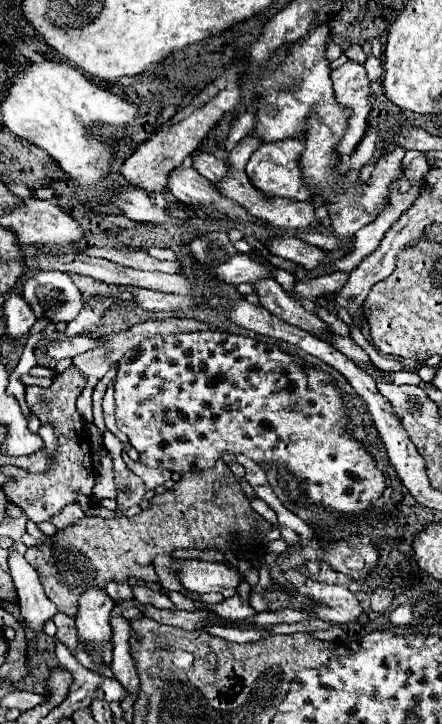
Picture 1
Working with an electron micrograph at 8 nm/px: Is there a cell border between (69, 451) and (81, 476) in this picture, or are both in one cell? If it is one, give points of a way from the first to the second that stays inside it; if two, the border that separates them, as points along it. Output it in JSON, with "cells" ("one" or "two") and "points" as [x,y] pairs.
{"cells":"one","points":[[75,467]]}

